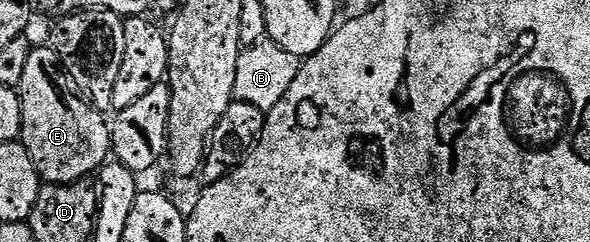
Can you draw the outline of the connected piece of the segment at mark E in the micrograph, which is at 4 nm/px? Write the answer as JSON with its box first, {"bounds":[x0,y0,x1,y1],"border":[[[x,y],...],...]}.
{"bounds":[18,48,112,185],"border":[[[55,48],[31,50],[18,92],[22,103],[22,143],[45,182],[68,185],[81,180],[91,169],[99,170],[109,160],[112,148],[109,122],[104,122],[101,110],[92,108],[76,92]]]}

